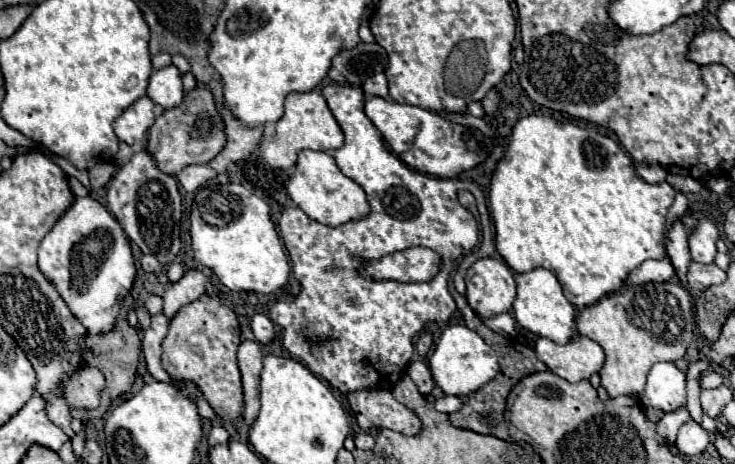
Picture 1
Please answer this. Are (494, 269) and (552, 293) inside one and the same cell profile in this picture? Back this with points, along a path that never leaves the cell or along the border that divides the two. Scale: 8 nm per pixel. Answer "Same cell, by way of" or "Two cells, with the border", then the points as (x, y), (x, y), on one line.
Two cells, with the border (511, 313), (513, 303), (516, 299), (516, 281), (514, 274)

